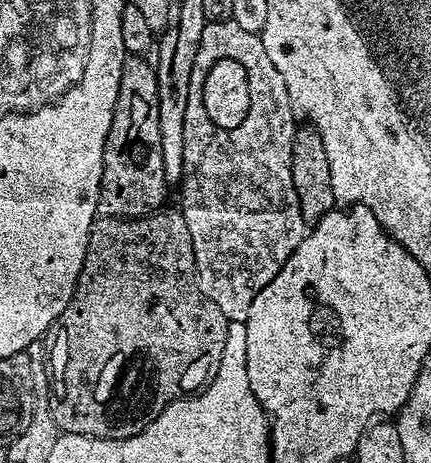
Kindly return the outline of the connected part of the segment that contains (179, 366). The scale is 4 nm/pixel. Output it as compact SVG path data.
M167 207L162 211L148 213L146 217L96 216L95 222L91 225L81 275L77 279L73 295L66 302L65 311L59 316L57 328L54 330L55 342L49 345L51 414L53 423L57 423L60 434L72 433L114 441L137 435L145 431L145 427L149 427L149 423L153 423L153 419L157 419L157 415L161 415L161 411L165 411L169 403L202 390L215 376L217 367L221 363L221 351L225 351L228 320L221 311L221 307L217 307L217 303L213 303L213 299L209 299L205 291L201 291L199 276L195 273L195 256L193 243L189 239L189 227L178 208Z

